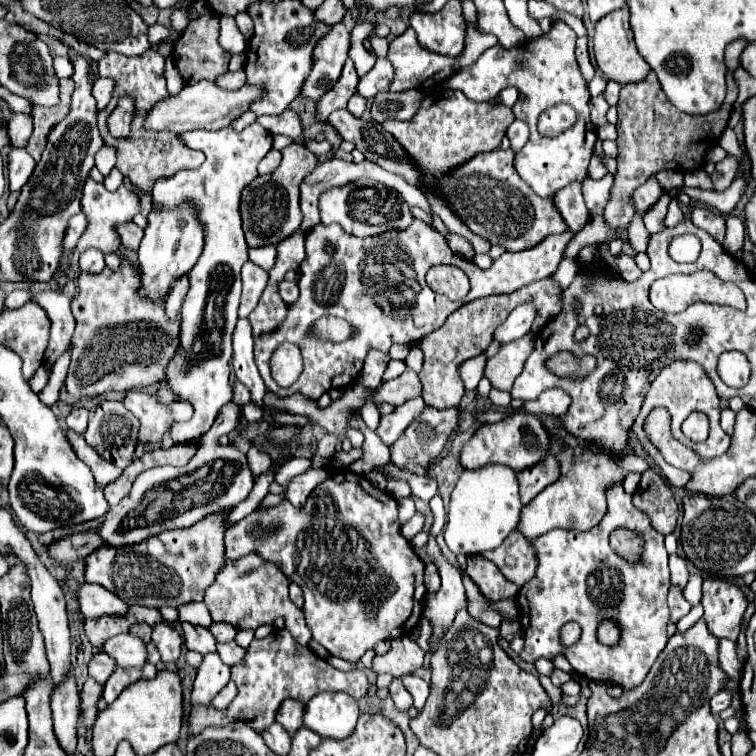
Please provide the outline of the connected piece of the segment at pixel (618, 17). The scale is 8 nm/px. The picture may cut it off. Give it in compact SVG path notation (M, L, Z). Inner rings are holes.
M611 12L595 26L595 60L609 80L619 84L641 82L651 72L623 26L623 12Z

